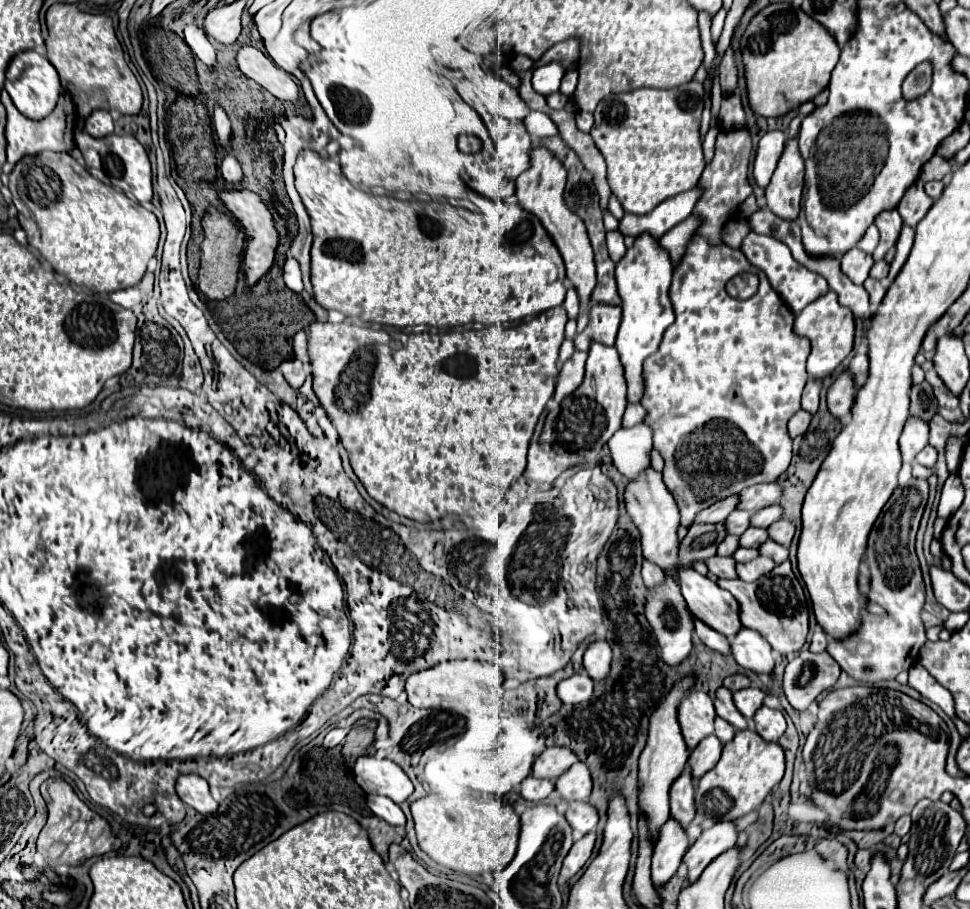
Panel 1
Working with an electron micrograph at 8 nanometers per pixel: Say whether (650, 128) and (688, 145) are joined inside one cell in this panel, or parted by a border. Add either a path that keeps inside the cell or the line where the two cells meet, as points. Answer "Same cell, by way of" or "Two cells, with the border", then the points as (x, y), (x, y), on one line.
Same cell, by way of (685, 144)

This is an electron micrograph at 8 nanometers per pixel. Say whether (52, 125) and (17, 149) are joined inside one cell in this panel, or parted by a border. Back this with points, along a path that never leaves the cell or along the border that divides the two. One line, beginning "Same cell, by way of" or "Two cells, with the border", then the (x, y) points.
Same cell, by way of (34, 139)

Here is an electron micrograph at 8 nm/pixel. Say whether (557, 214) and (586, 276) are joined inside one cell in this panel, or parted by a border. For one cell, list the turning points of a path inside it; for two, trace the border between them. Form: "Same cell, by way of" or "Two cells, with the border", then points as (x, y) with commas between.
Same cell, by way of (585, 260)

